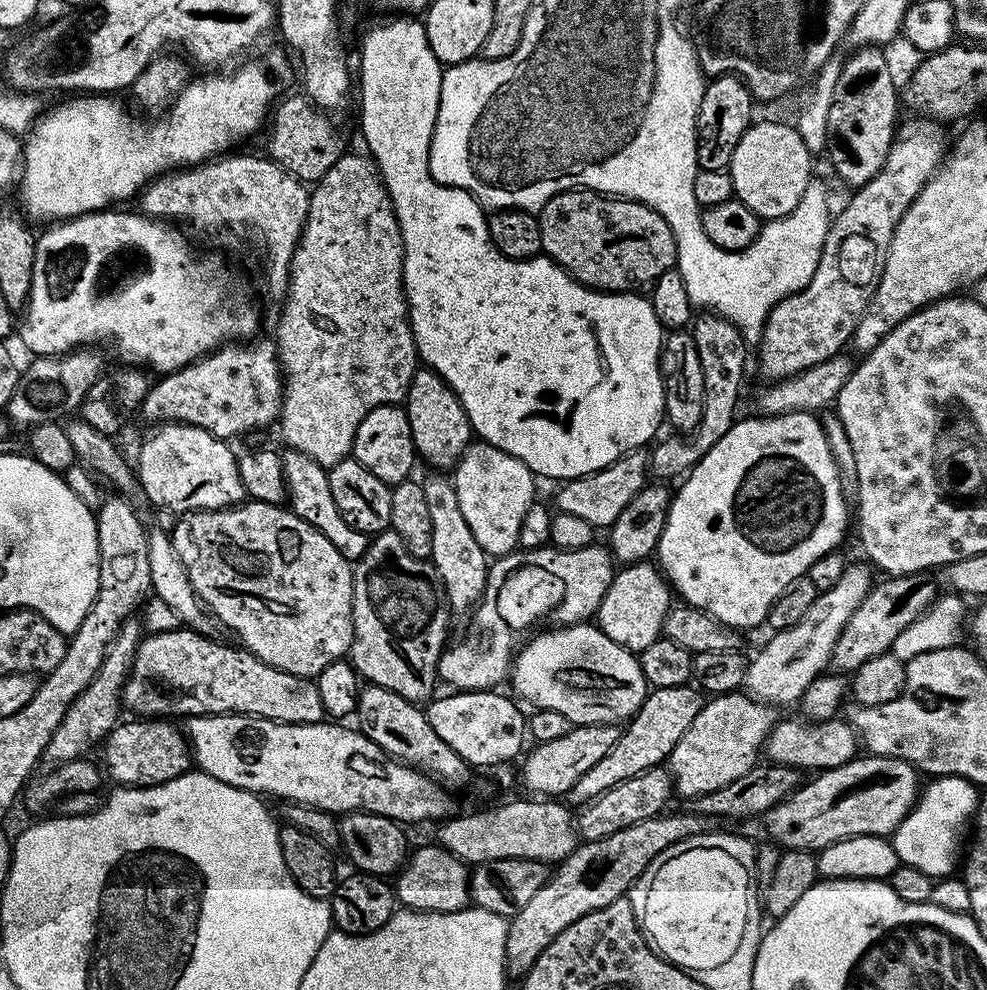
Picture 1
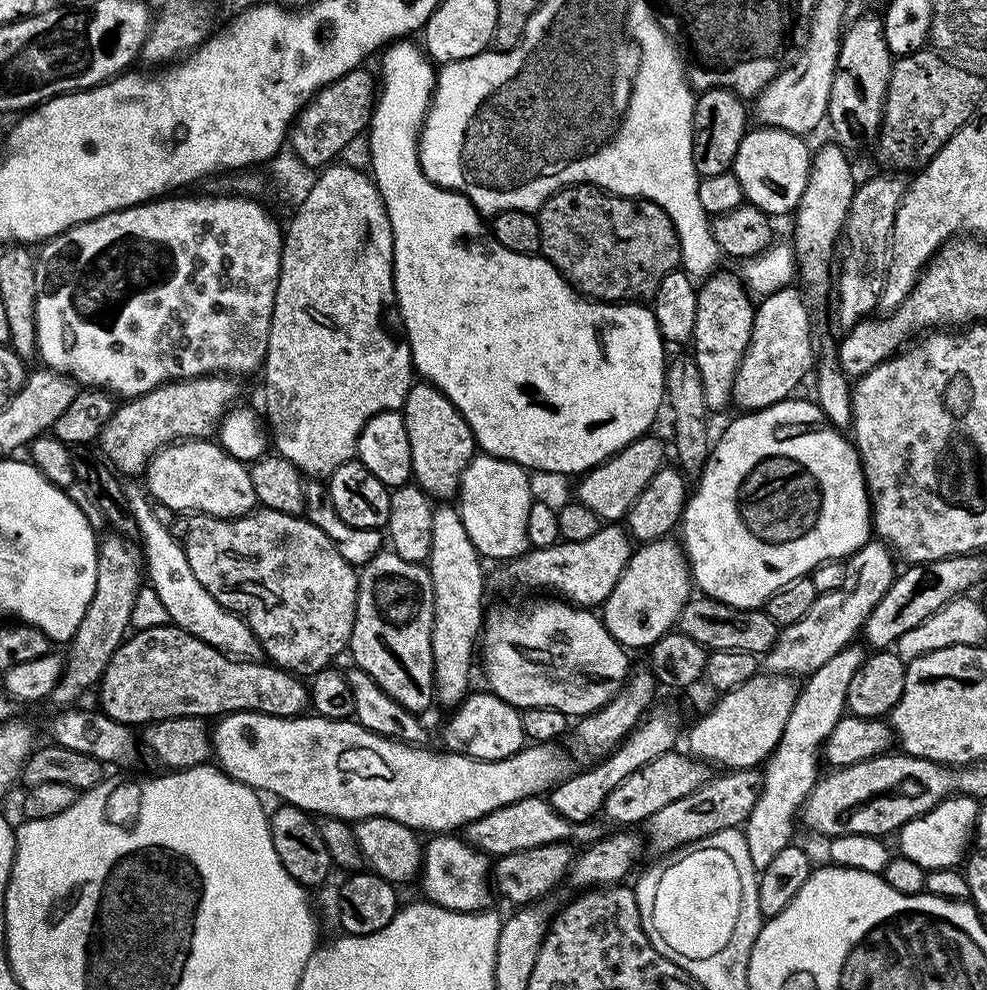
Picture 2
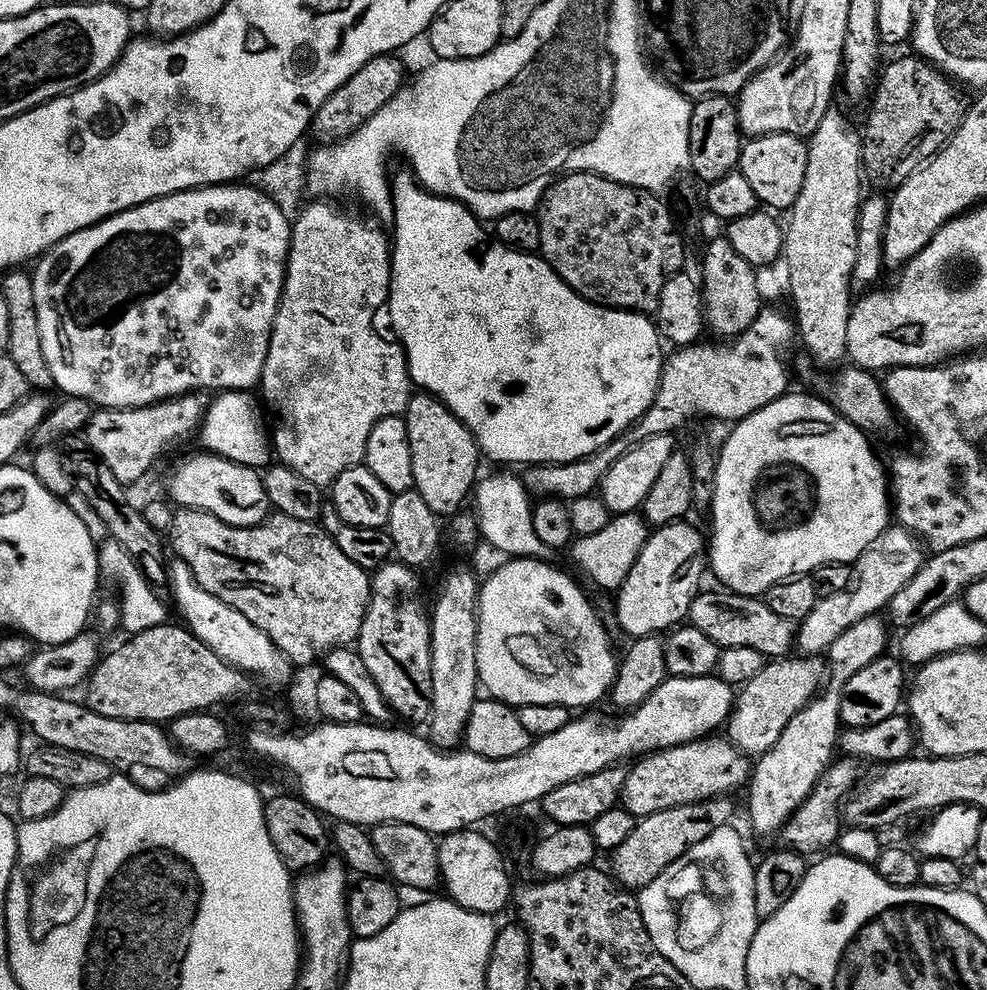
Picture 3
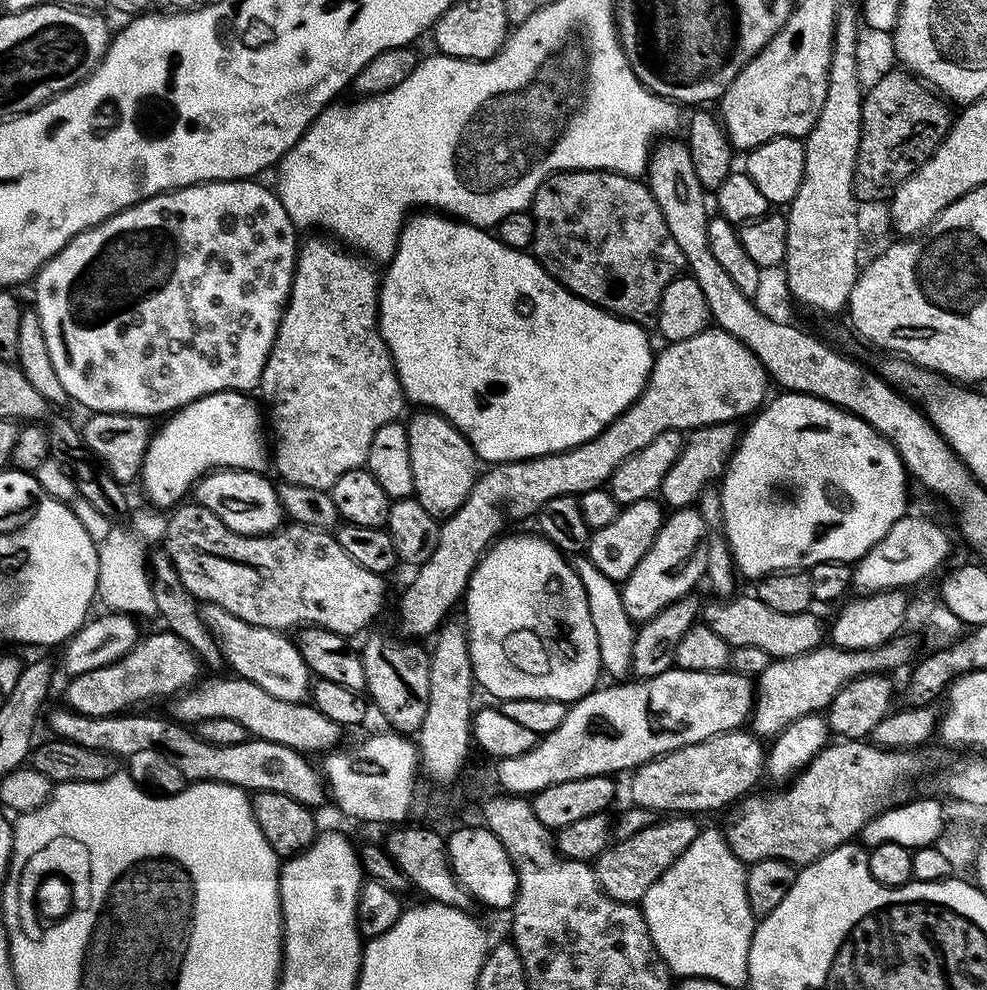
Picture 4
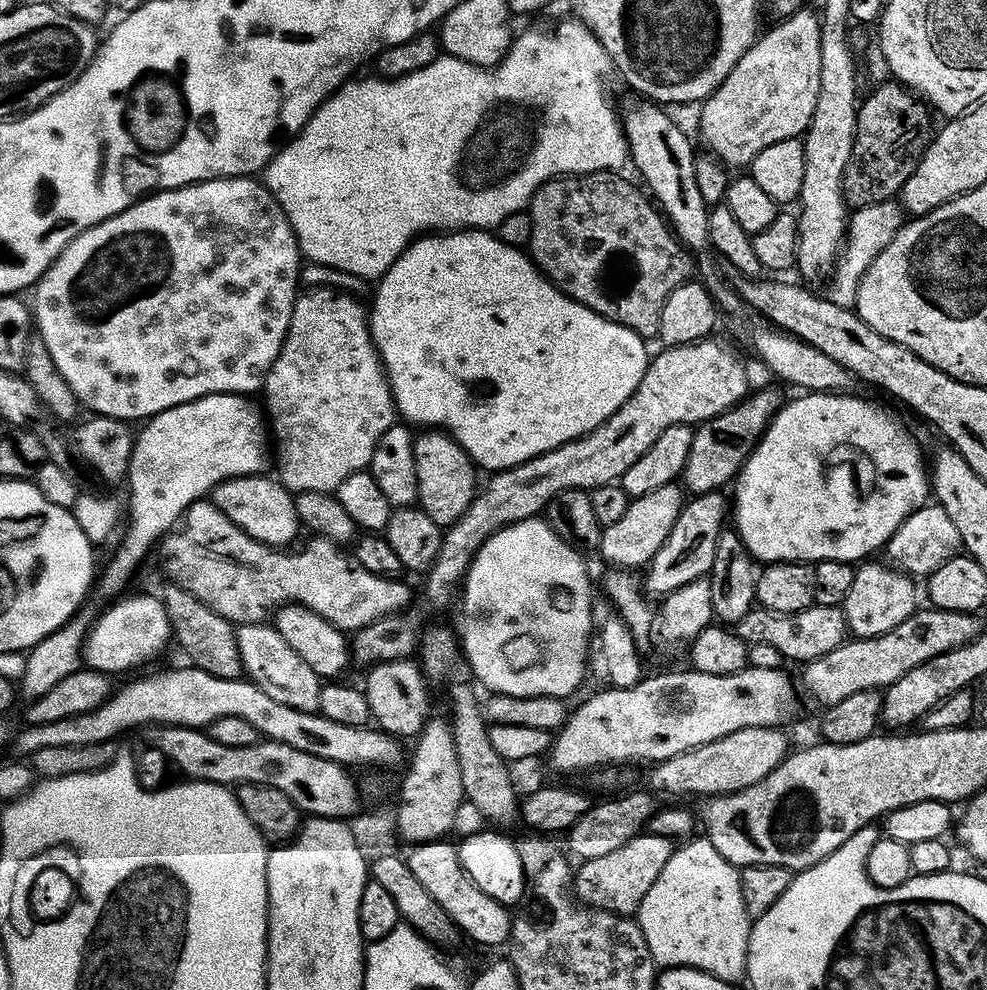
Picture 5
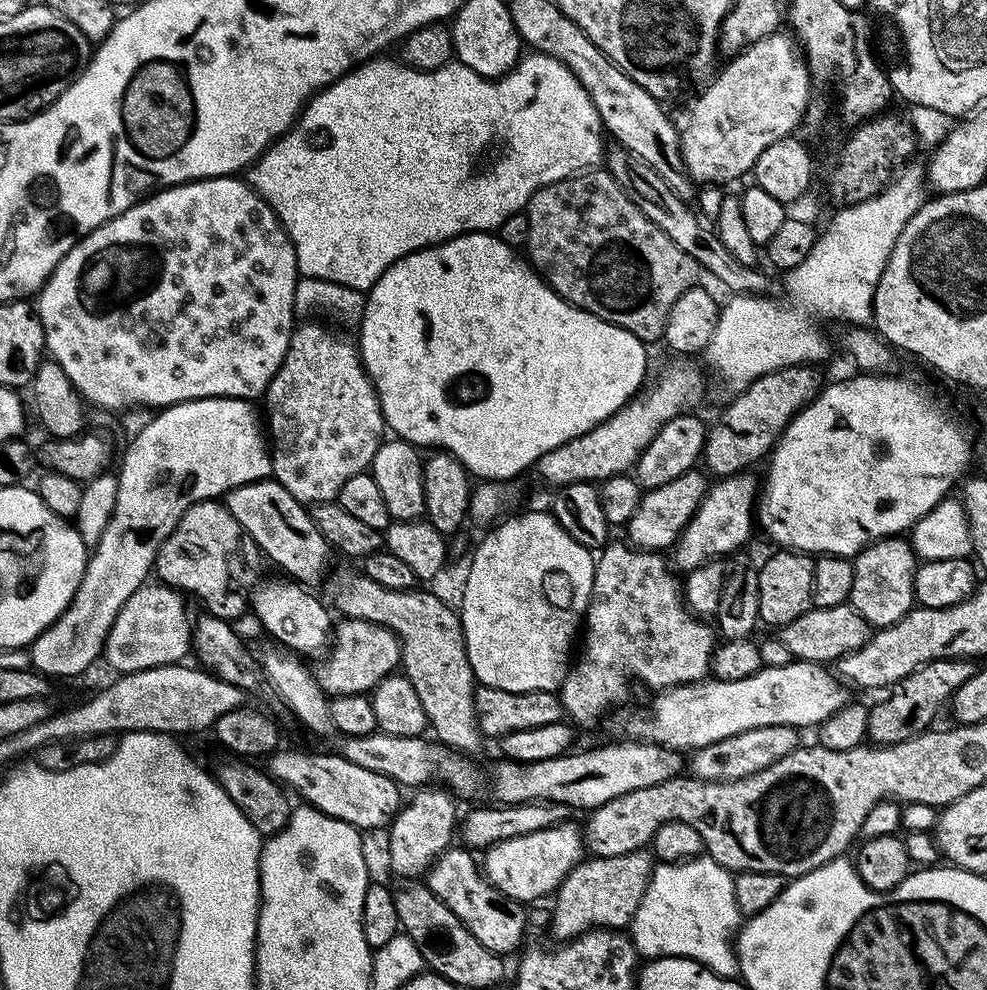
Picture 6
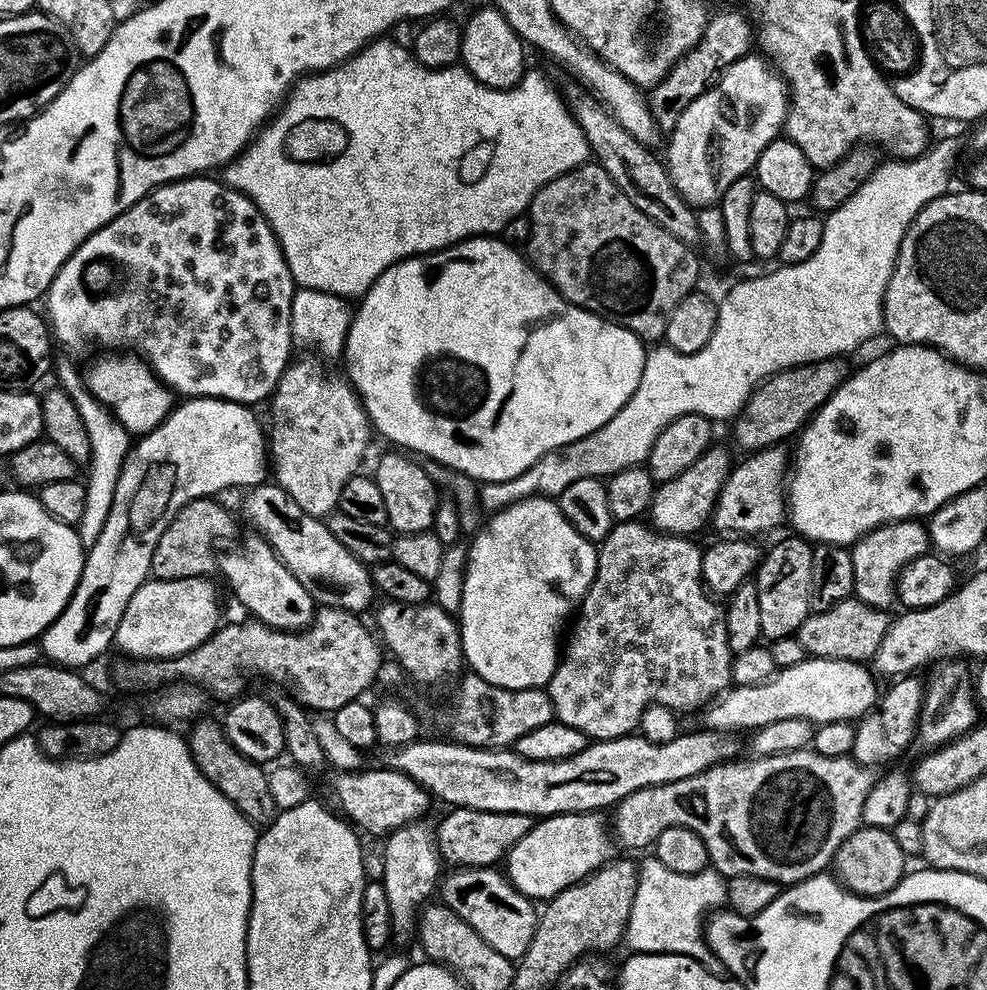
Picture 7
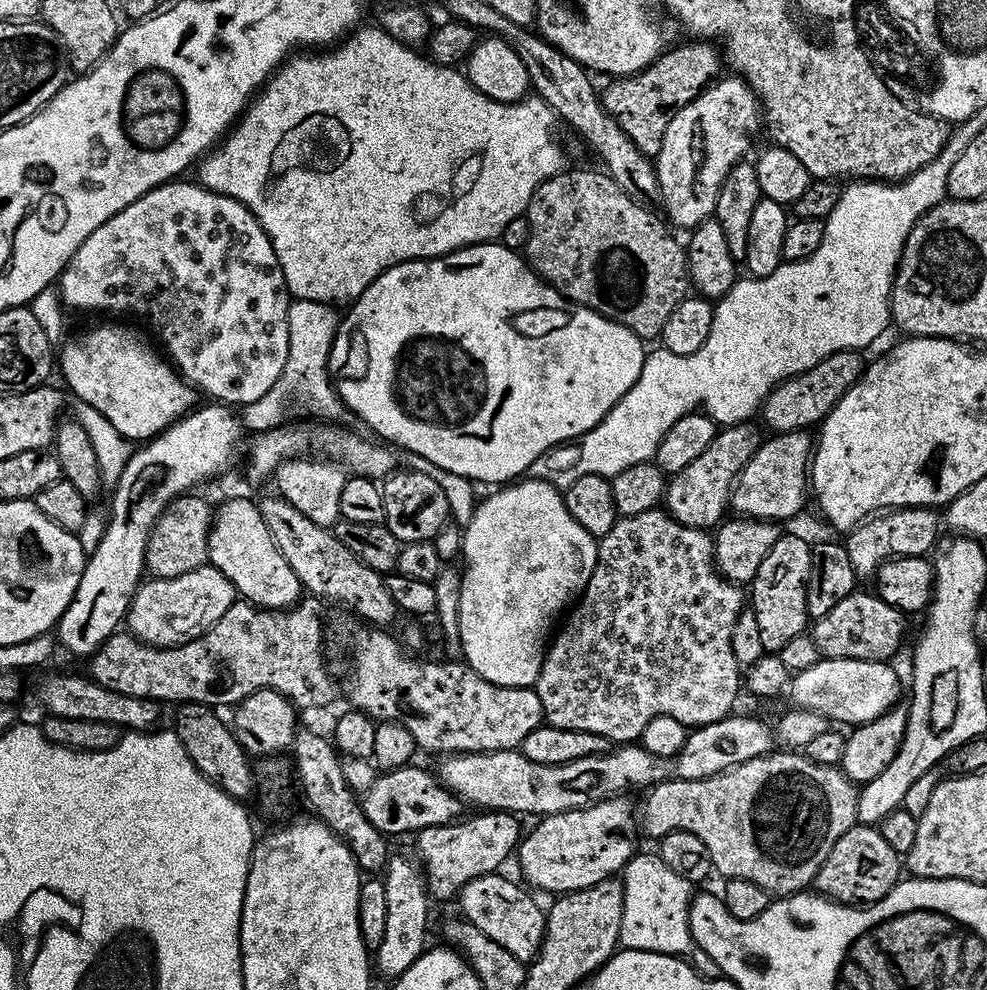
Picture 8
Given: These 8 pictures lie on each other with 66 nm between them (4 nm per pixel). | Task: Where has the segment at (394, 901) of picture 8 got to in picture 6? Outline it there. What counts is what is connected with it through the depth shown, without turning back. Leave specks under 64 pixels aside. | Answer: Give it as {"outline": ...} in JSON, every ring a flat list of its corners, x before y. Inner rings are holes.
{"outline":[[424,786,413,791,411,796,412,801,401,807,386,832,388,864,398,875,404,876,400,878,423,877,433,862,450,847,458,832,457,801,451,792,440,786]]}

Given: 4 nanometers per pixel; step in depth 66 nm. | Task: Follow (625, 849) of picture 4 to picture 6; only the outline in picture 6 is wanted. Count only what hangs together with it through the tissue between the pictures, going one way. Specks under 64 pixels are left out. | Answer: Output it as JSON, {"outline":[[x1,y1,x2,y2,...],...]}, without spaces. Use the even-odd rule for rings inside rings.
{"outline":[[648,850,618,854,614,858,592,856,581,860,554,893,556,905,552,908,552,932,555,939,560,942,573,940,594,928,627,929,634,914,638,914,653,867,654,856]]}

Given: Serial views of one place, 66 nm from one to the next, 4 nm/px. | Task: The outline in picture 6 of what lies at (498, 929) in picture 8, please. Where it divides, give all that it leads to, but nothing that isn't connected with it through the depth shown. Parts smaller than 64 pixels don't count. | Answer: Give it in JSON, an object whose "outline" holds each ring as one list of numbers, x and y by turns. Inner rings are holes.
{"outline":[[448,847,428,869,428,889,439,900,446,902,446,906,450,906,454,914,458,914,466,930,470,930,470,934,474,934,474,938,478,938,478,942,482,942,486,950,494,950,501,954,509,954,508,952,512,951,515,953,525,943,524,931,528,928,528,916,524,913,525,905,495,888,484,875,477,857,475,860,467,847,456,847]]}

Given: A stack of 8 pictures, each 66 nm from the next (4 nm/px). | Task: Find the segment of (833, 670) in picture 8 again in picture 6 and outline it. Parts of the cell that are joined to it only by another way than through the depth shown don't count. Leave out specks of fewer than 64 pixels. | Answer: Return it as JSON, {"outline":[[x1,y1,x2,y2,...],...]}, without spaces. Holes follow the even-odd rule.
{"outline":[[793,659,786,666,761,667,759,672,750,674,750,678,705,678,698,684,665,688,653,695,656,697,652,700,648,716,625,718,623,735,640,742,660,744,664,748,695,750,722,742,746,730,758,730,762,726,812,730,850,700,849,689,828,671,823,664]]}

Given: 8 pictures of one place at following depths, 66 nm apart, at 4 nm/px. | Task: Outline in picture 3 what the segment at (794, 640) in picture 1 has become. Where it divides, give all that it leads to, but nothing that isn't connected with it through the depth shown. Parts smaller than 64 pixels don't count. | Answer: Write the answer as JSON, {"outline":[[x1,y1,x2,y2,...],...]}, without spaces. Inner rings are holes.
{"outline":[[899,526,885,528,882,534,878,534,878,538,874,538,874,542,870,542,870,546,866,546,866,550,862,550,860,557,852,561,852,580,846,590,819,597,814,610,810,610,810,614,799,621,795,647,804,654,827,653,830,642,834,642,834,638,838,638,842,630,854,626,854,622,866,616,873,616,887,609,894,594,898,594,898,590,902,590,902,586,906,586,906,582,914,578,925,559,926,552,921,541,908,529]]}

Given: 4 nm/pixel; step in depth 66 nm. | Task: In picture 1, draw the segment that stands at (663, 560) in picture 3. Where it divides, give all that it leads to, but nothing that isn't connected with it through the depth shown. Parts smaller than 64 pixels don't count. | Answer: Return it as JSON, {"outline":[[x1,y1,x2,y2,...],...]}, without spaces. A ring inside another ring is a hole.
{"outline":[[655,563,630,564,621,567,613,575,594,620,604,631,606,638,614,638,618,646,629,648,631,652,639,654,646,650,646,646,661,639,664,619,673,604,673,589]]}

